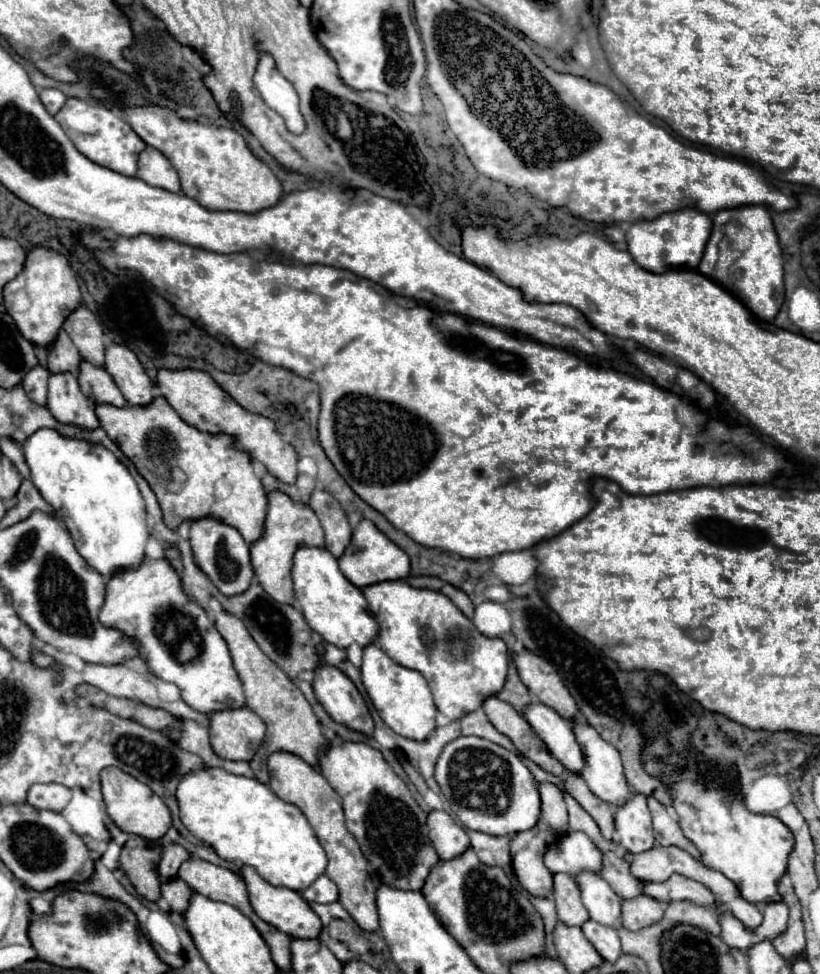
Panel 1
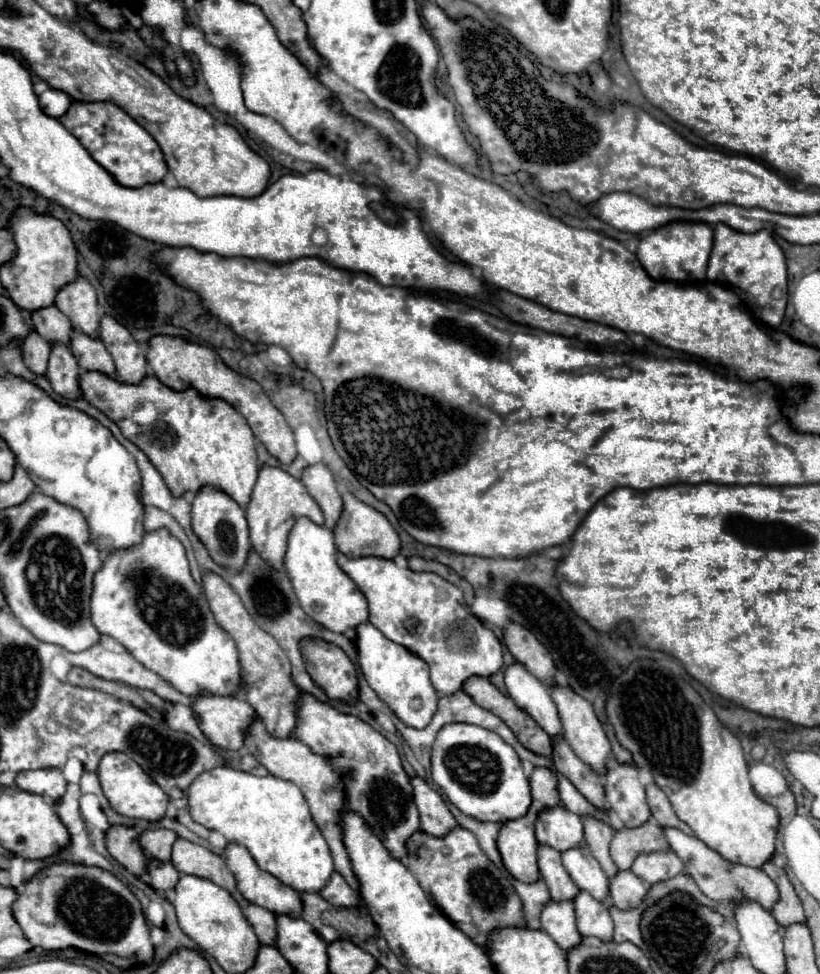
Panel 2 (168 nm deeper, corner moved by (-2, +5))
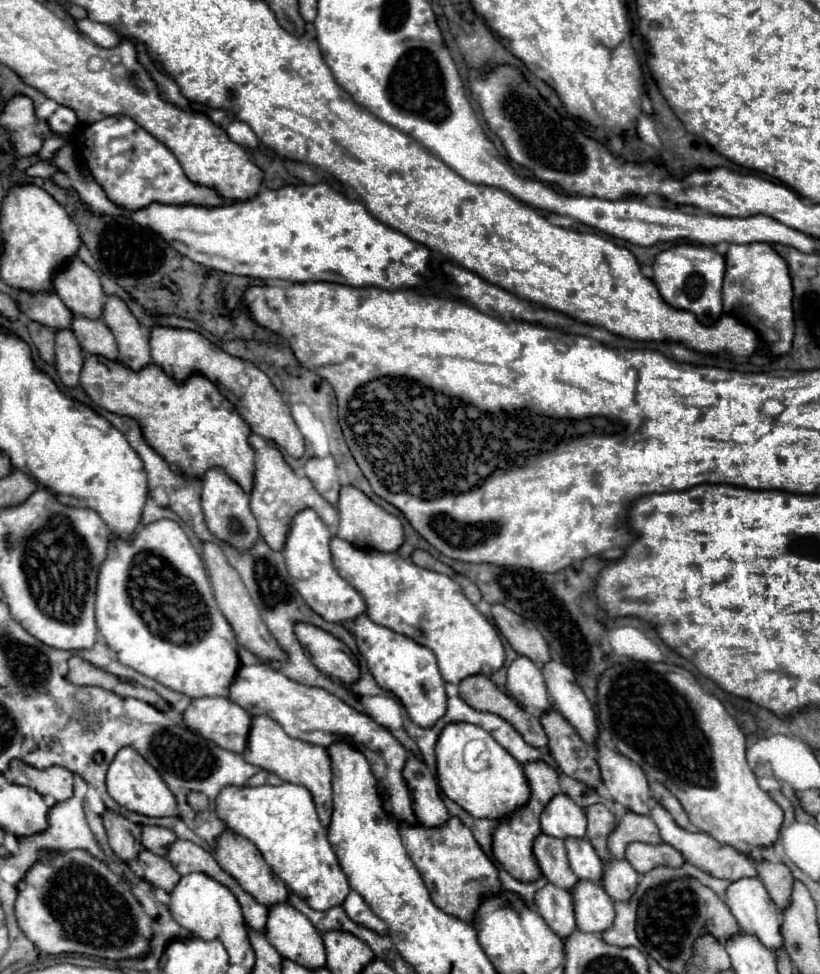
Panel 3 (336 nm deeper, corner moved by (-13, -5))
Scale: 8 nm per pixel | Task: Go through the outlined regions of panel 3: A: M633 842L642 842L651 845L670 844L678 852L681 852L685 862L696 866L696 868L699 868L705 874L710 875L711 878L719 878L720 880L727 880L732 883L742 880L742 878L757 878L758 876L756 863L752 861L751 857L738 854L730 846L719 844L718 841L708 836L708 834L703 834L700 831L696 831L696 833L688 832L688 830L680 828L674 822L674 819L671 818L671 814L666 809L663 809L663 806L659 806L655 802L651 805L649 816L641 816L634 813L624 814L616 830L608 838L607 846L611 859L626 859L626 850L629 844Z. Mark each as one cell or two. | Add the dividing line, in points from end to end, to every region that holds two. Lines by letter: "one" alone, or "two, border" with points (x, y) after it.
A: two, border (649, 815), (655, 823), (663, 842)

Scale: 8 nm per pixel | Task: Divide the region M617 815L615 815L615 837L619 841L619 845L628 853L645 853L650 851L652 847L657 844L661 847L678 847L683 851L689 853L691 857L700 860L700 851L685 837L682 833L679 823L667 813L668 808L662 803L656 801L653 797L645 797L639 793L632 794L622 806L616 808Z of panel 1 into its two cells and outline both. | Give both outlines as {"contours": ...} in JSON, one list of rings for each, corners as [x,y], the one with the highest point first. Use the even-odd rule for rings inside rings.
{"contours":[[[[632,794],[629,800],[616,808],[615,837],[628,853],[645,853],[656,844],[647,799],[645,795]]],[[[648,797],[647,804],[650,816],[652,816],[656,844],[661,847],[678,847],[678,849],[689,853],[691,857],[700,860],[700,851],[682,833],[679,823],[667,813],[668,808],[653,797]]]]}

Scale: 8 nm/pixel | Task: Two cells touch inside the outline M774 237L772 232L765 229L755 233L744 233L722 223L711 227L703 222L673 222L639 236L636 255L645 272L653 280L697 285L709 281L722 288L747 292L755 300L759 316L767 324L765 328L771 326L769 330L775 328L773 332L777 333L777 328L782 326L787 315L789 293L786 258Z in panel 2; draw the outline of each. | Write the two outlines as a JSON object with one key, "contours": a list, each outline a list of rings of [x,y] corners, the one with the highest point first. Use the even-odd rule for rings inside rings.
{"contours":[[[[673,222],[643,234],[638,239],[637,258],[653,280],[697,285],[706,282],[706,271],[714,239],[713,228],[709,224]]],[[[722,223],[716,224],[712,228],[714,232],[713,249],[709,257],[706,281],[722,286],[722,288],[747,292],[755,300],[759,316],[767,324],[765,328],[771,326],[769,330],[775,328],[773,332],[779,332],[777,328],[782,326],[787,315],[787,307],[789,306],[789,293],[787,291],[788,272],[785,255],[783,255],[783,250],[781,250],[777,241],[775,241],[774,234],[765,229],[761,229],[761,231],[755,233],[737,232]]]]}

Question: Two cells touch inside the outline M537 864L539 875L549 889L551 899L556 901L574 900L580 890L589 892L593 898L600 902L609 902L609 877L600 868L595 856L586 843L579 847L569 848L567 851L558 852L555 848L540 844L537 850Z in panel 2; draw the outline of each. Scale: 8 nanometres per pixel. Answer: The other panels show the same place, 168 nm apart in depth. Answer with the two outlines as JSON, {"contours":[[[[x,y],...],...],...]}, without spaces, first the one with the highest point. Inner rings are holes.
{"contours":[[[[586,843],[560,852],[565,871],[580,890],[589,892],[600,902],[609,902],[609,877],[600,868]]],[[[540,844],[537,850],[537,864],[539,875],[545,881],[552,900],[574,900],[580,889],[565,871],[560,852]]]]}

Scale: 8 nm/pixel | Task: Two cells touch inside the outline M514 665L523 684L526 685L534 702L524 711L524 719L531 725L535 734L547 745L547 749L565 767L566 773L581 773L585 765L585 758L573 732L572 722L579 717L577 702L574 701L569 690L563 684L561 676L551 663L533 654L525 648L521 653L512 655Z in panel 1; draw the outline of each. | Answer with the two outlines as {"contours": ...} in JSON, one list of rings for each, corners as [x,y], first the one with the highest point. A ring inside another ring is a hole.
{"contours":[[[[526,648],[512,658],[522,683],[536,702],[551,707],[569,722],[578,719],[577,702],[551,663]]],[[[532,702],[524,711],[524,719],[547,749],[565,767],[566,773],[581,773],[585,758],[569,722],[543,703]]]]}

